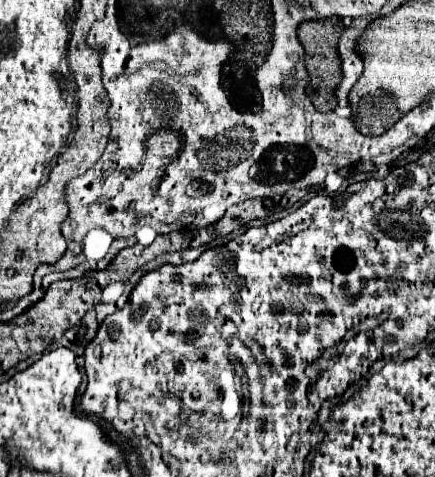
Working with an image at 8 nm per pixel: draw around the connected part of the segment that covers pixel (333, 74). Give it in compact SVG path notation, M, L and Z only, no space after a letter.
M327 17L327 19L321 19L321 21L305 21L305 23L299 25L299 31L297 31L299 41L305 47L305 65L307 65L309 77L311 77L307 93L311 97L313 105L321 113L333 111L337 107L335 89L343 79L341 57L339 57L339 51L337 51L337 43L339 43L339 37L343 35L343 31L345 31L345 25L341 23L339 17Z

